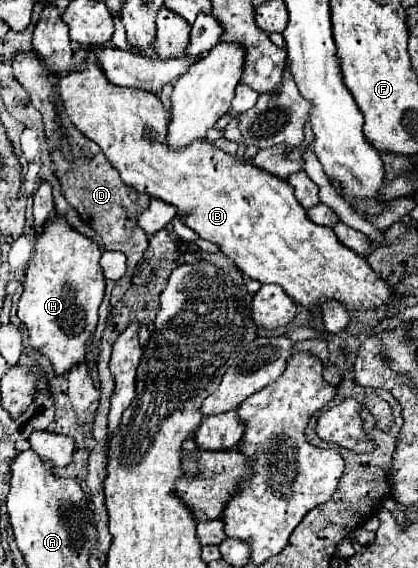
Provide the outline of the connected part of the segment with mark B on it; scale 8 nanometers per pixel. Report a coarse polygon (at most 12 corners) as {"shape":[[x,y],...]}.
{"shape":[[97,64],[61,76],[69,120],[121,180],[173,204],[245,276],[349,334],[393,292],[293,186]]}

